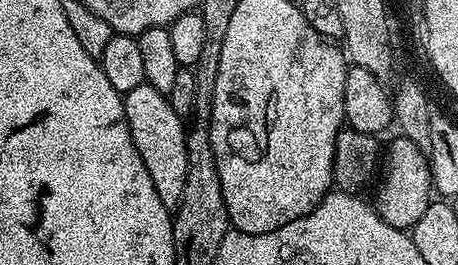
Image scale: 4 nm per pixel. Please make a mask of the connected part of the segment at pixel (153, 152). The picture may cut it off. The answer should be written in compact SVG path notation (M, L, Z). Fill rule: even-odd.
M147 84L131 88L131 92L124 95L124 100L125 119L135 140L135 148L139 148L143 164L147 164L147 176L151 176L151 184L155 184L159 200L163 200L171 212L176 211L183 196L183 183L187 180L186 123L185 126L181 123L184 122L182 115L171 108L168 97Z

